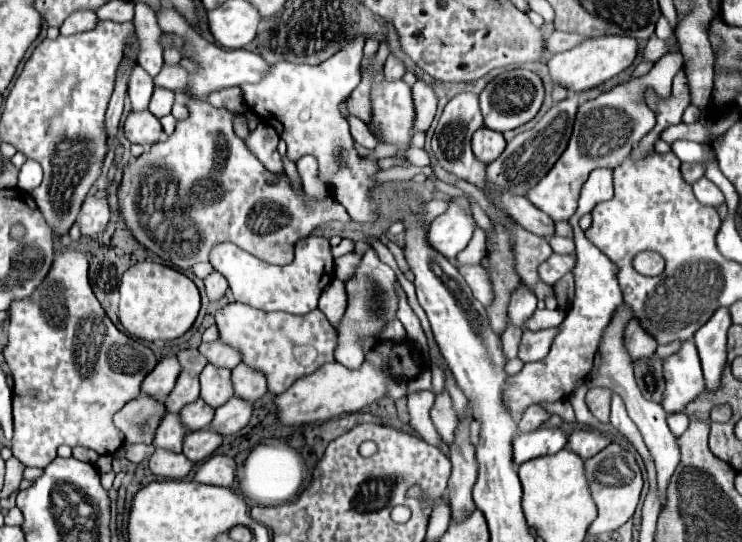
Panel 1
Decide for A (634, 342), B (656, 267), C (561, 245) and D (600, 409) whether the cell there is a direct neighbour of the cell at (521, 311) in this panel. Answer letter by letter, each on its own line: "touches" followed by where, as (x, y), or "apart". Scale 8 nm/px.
A: apart
B: apart
C: apart
D: apart

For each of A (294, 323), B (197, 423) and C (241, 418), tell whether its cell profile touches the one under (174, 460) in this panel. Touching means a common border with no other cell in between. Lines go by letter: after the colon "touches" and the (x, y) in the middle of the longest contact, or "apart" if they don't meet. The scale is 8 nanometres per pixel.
A: apart
B: apart
C: apart

